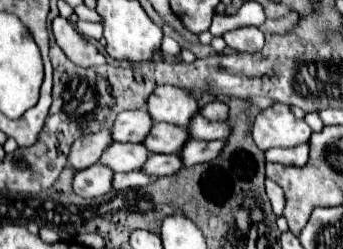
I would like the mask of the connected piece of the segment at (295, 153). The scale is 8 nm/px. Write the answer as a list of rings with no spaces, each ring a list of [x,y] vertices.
[[[301,143],[295,147],[273,147],[265,151],[267,161],[275,161],[275,163],[285,163],[285,165],[305,165],[307,157],[309,157],[309,145]]]

